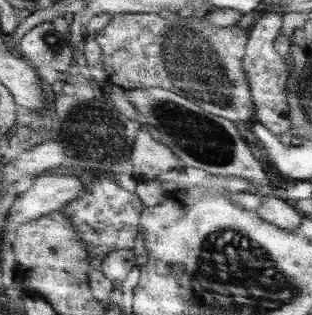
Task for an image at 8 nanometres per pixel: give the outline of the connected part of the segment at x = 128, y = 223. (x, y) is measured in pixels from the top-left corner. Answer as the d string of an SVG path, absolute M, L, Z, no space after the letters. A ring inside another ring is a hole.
M100 96L75 105L65 120L61 120L60 142L68 150L68 162L64 166L69 168L68 175L84 184L84 191L68 202L62 213L86 244L90 265L95 270L102 268L103 259L110 252L132 249L140 231L139 217L145 206L135 193L119 187L114 179L115 173L130 169L132 144L142 126L137 120L123 117Z

